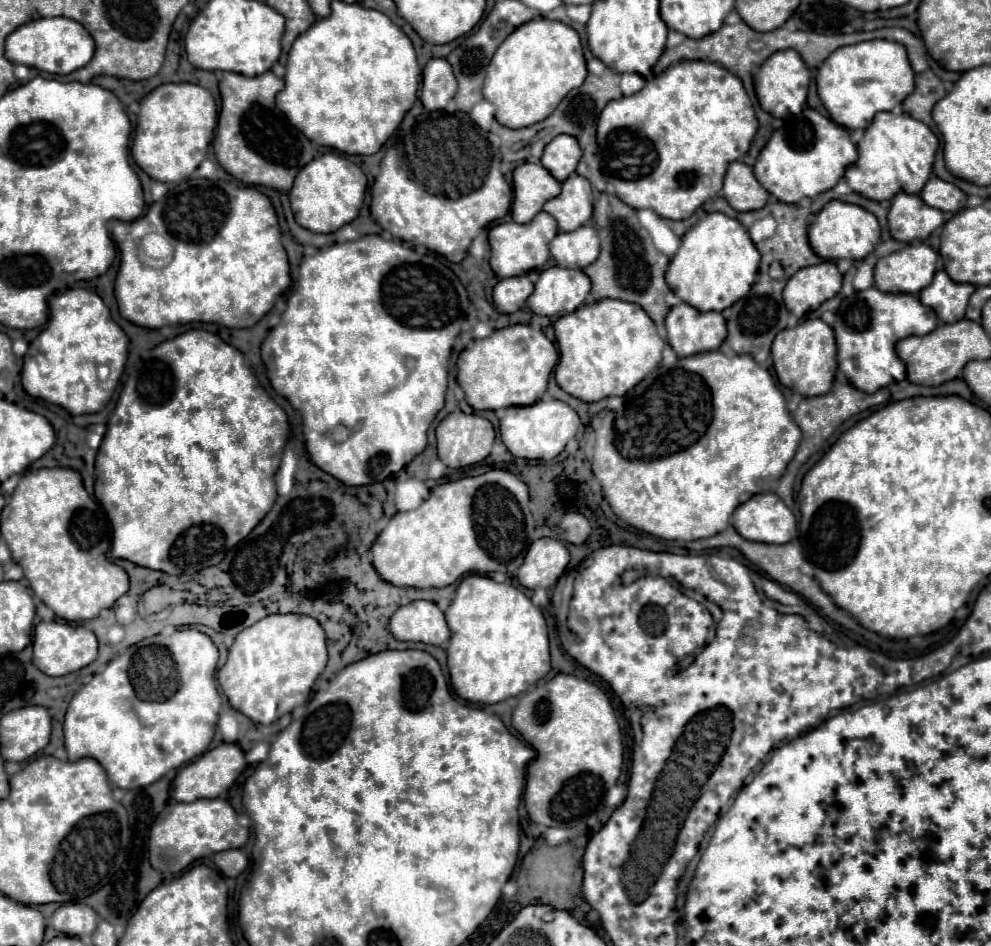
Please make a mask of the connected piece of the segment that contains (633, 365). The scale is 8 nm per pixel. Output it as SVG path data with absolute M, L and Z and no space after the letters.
M599 300L593 306L581 306L579 310L561 316L555 322L554 330L555 342L561 354L554 368L555 380L567 394L583 402L599 402L609 396L623 396L661 364L661 352L665 342L657 334L655 322L639 304L623 300Z

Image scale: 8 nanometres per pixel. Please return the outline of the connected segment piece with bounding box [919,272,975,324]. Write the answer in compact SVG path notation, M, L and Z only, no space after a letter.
M937 272L931 286L919 292L919 300L925 306L931 306L939 314L939 320L947 324L947 322L959 322L959 318L965 318L967 302L973 292L975 292L975 286L953 282L947 276L947 272Z

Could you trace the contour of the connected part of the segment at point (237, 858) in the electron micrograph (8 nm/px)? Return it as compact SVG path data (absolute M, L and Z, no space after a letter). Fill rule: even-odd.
M223 850L213 856L213 862L229 878L237 878L249 864L247 856L241 850Z

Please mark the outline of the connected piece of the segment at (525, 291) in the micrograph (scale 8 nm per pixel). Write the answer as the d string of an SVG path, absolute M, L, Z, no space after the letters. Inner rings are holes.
M525 274L503 278L493 288L493 304L499 312L505 312L505 314L517 312L531 296L531 290L533 290L533 282Z

